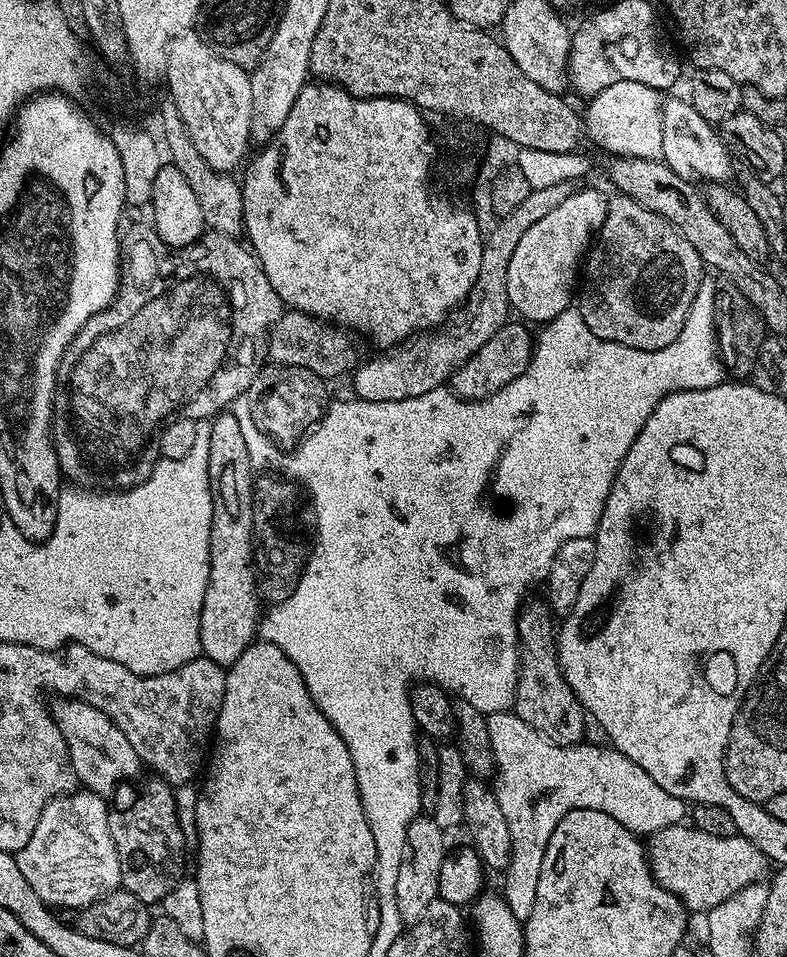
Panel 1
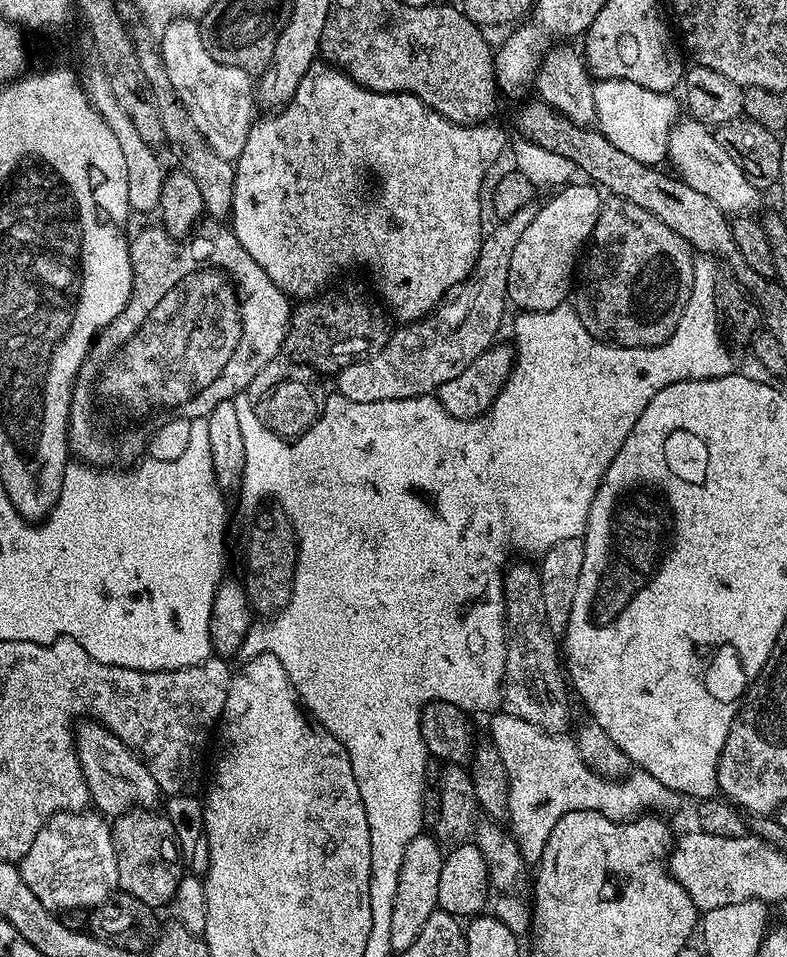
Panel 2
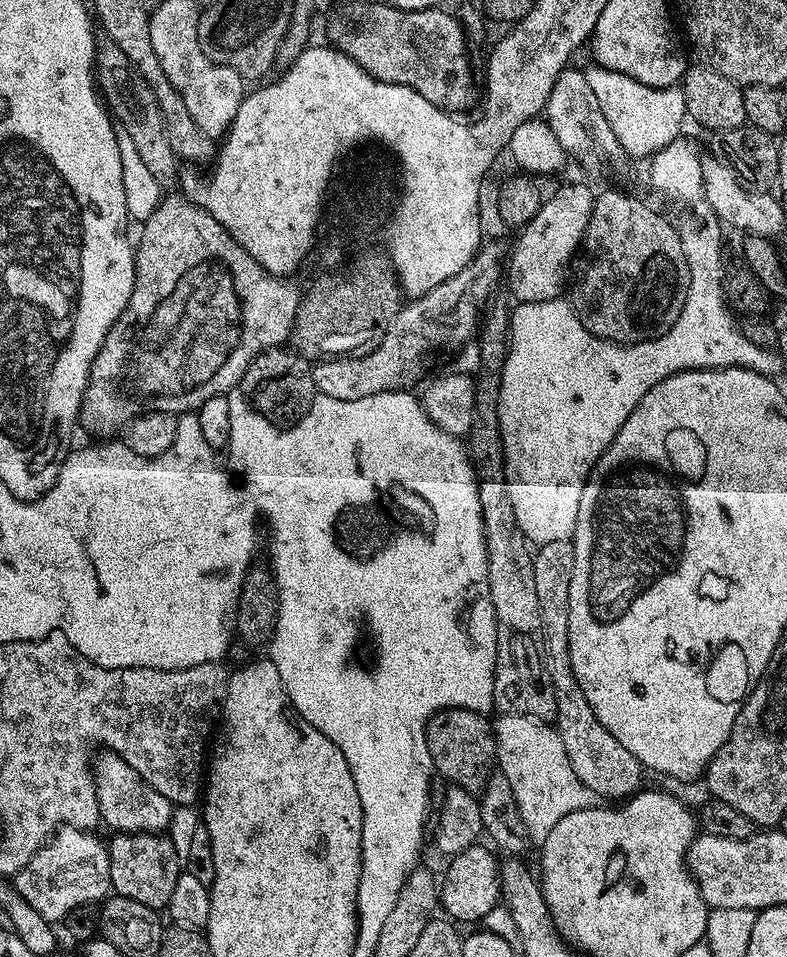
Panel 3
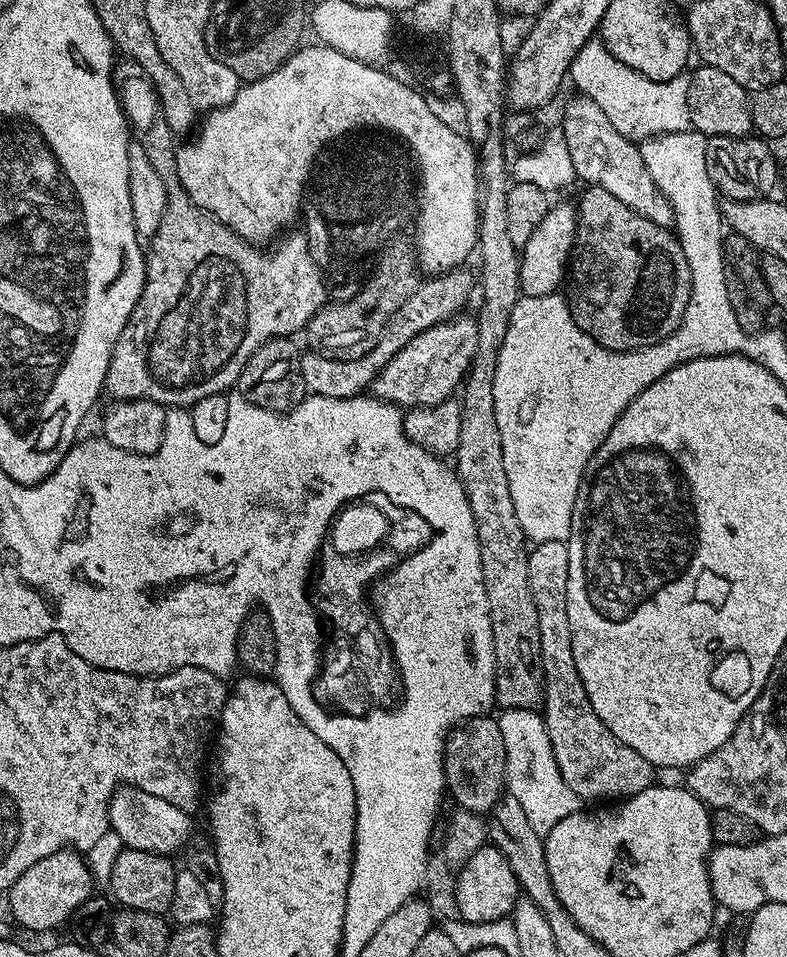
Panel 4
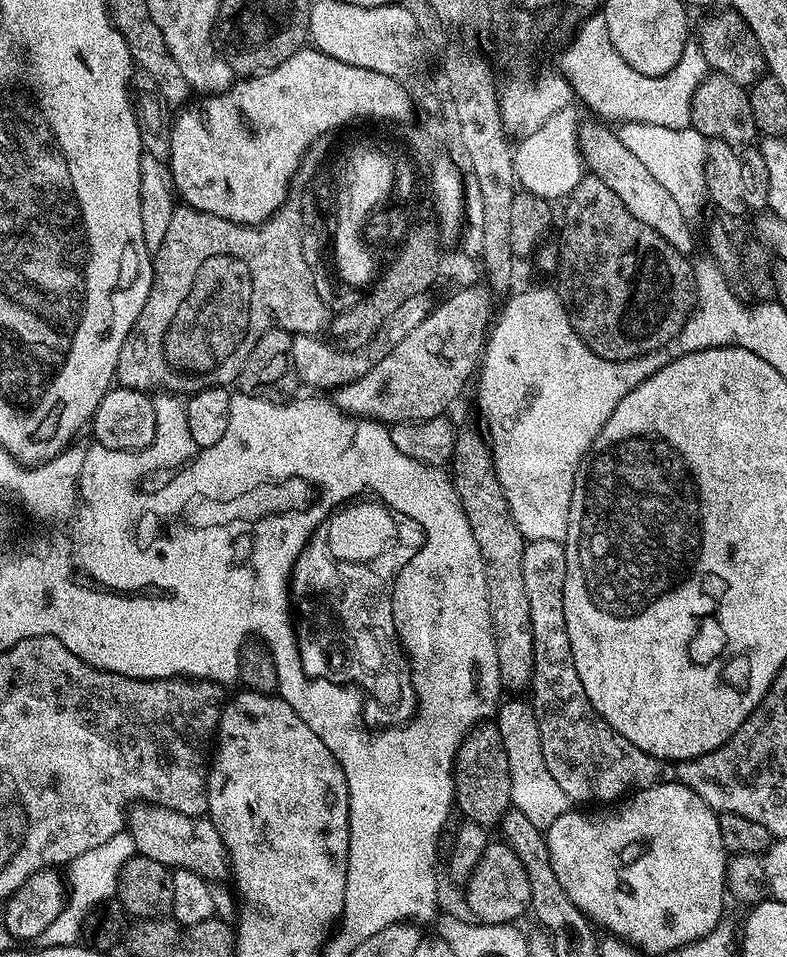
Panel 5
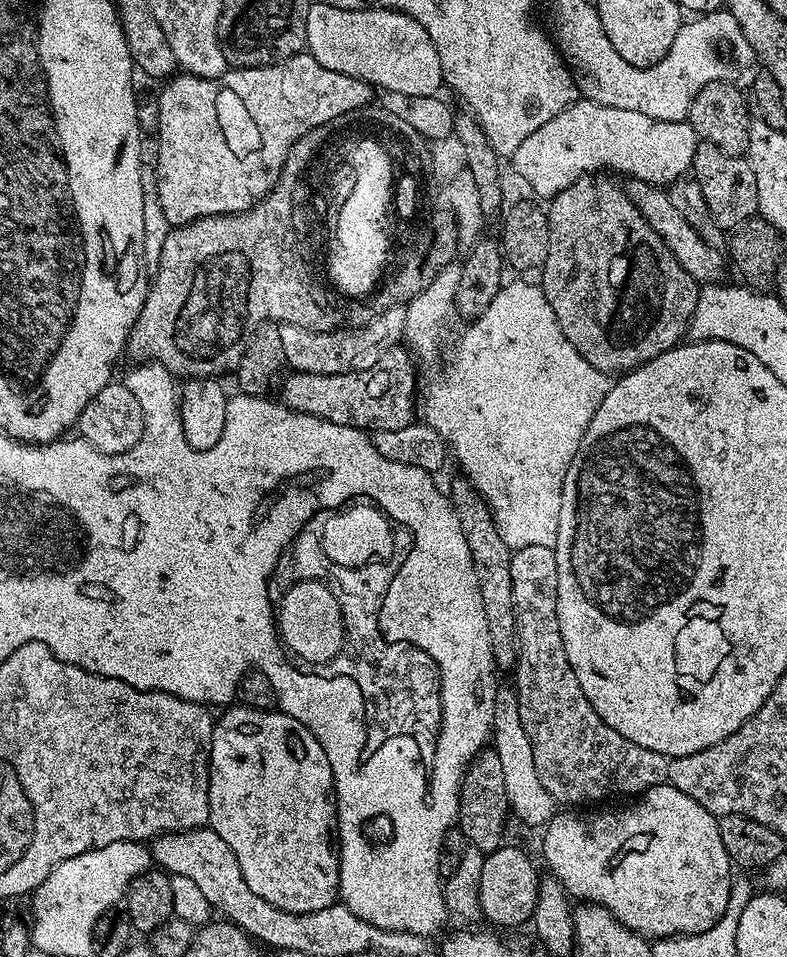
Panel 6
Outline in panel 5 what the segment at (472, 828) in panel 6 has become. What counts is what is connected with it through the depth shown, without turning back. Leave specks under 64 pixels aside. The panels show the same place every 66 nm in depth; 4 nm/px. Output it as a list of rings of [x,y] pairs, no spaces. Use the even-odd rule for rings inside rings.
[[[479,725],[456,753],[453,764],[453,801],[465,821],[490,830],[511,807],[509,758],[495,725]]]

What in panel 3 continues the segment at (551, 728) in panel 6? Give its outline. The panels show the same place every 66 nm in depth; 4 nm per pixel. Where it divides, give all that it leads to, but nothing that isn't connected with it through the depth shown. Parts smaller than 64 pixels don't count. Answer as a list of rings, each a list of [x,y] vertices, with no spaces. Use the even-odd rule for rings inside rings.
[[[571,539],[546,542],[535,549],[534,587],[538,593],[538,610],[542,614],[540,633],[544,639],[544,655],[556,699],[554,727],[566,746],[566,758],[574,774],[595,793],[608,802],[620,802],[631,797],[641,787],[642,765],[590,710],[578,678],[574,678],[574,666],[570,666],[568,643],[570,642],[570,574],[574,570],[574,546]]]

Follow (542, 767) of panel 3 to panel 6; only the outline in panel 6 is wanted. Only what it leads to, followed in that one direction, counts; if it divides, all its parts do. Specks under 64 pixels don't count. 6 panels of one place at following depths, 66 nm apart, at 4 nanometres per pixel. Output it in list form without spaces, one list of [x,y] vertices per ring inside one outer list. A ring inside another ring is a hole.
[[[497,687],[492,730],[491,743],[499,761],[502,762],[511,815],[515,818],[517,816],[524,824],[547,825],[557,811],[558,801],[538,779],[538,770],[534,766],[534,750],[530,746],[530,738],[526,738],[526,730],[522,728],[522,718],[518,716],[518,702],[511,687]]]

